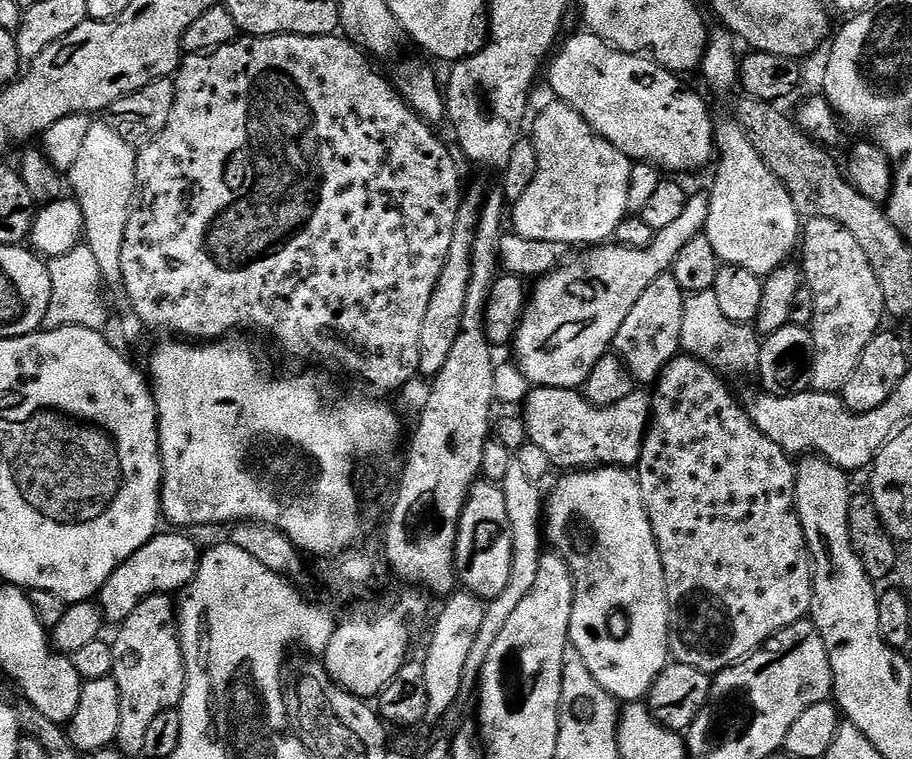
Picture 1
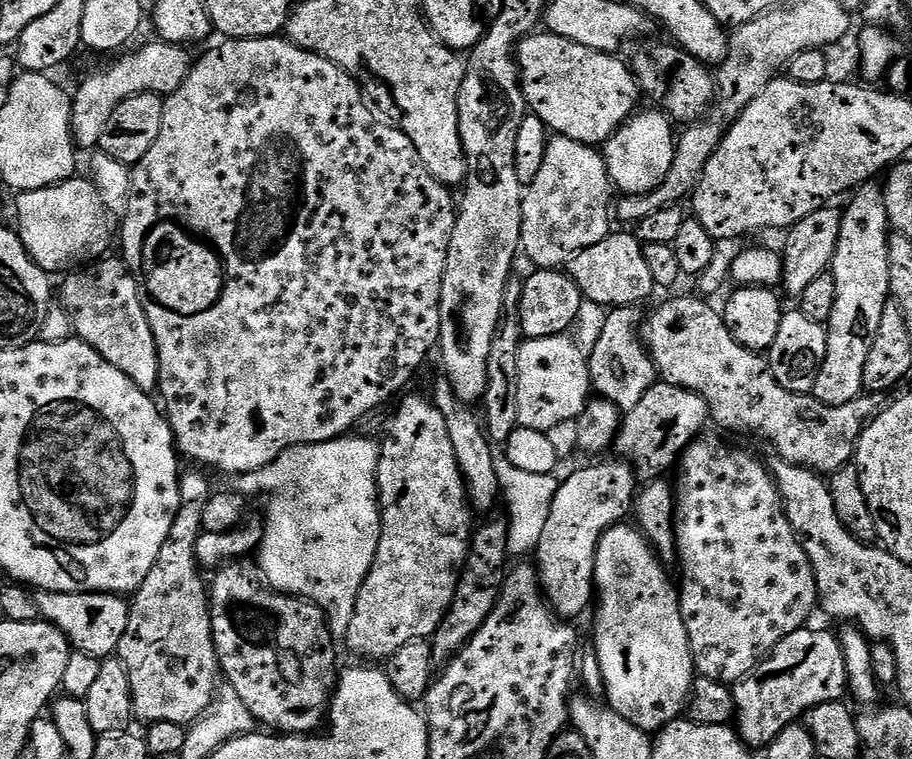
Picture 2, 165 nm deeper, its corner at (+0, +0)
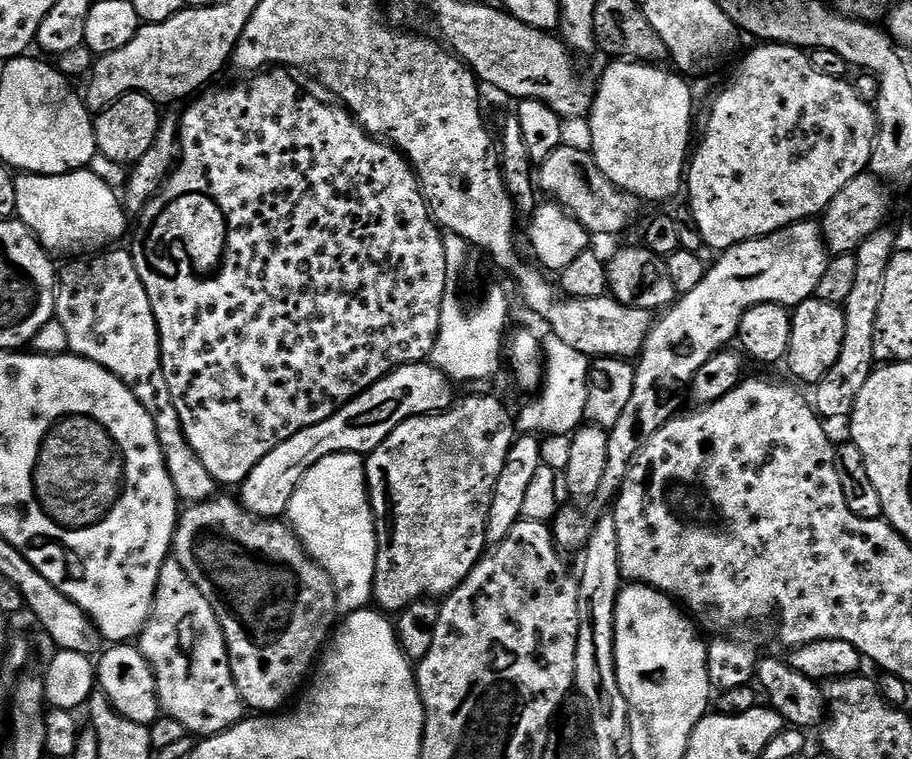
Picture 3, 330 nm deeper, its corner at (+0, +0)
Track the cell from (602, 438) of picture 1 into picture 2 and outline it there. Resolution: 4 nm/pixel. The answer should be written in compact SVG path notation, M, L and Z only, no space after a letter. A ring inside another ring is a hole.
M657 382L636 406L623 413L614 448L631 463L637 481L658 480L671 464L673 467L678 455L705 429L704 423L709 420L708 402L704 396L694 390Z

